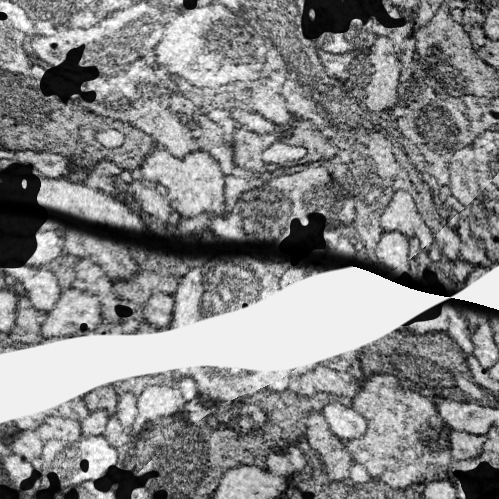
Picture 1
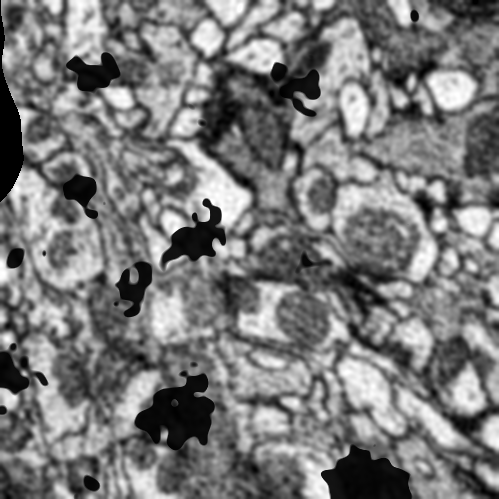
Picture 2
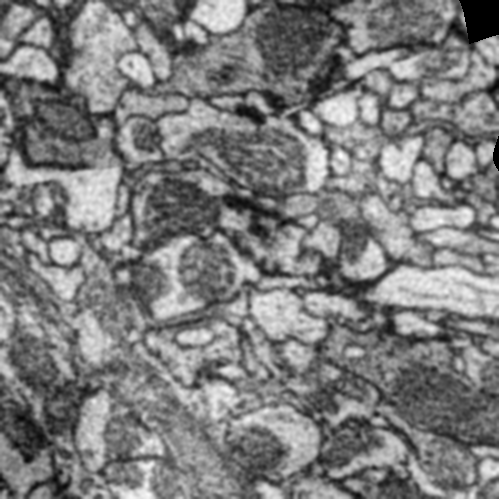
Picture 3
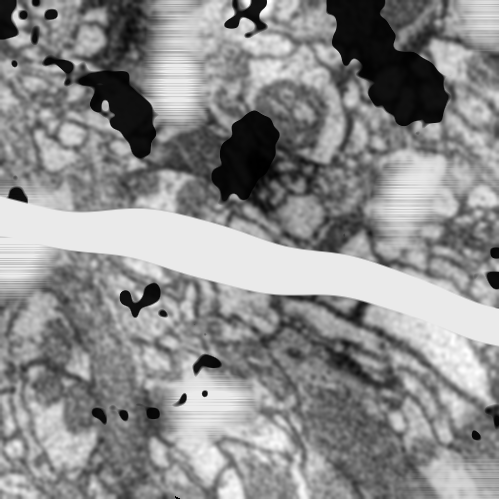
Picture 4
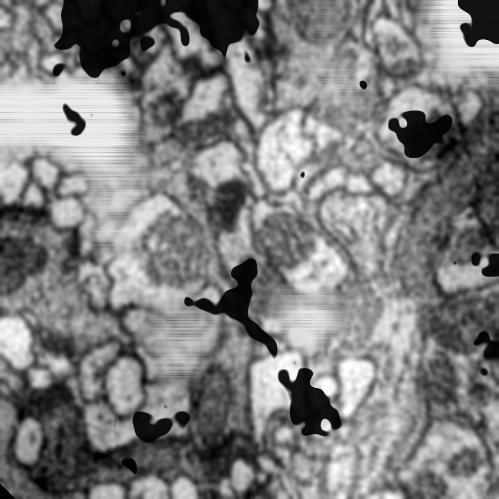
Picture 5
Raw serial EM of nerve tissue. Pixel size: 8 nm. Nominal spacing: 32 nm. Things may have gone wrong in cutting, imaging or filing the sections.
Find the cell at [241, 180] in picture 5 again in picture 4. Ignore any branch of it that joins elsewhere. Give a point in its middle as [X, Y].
[300, 215]

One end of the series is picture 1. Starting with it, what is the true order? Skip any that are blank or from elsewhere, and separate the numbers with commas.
1, 3, 2, 4, 5

